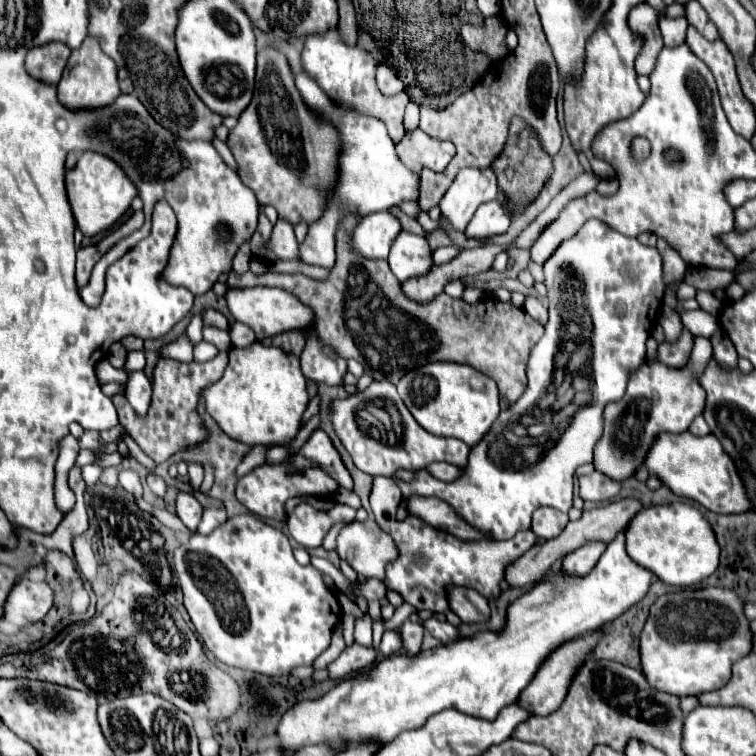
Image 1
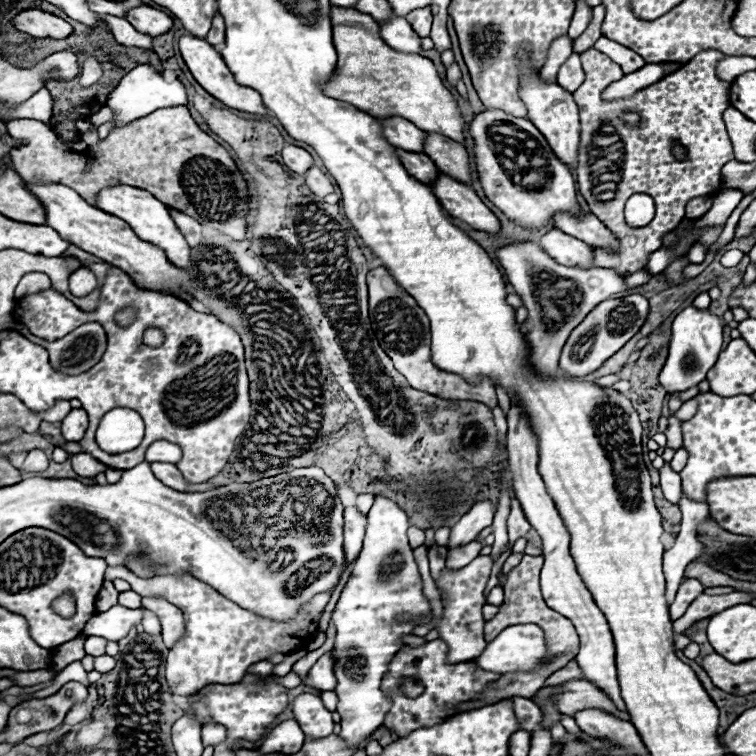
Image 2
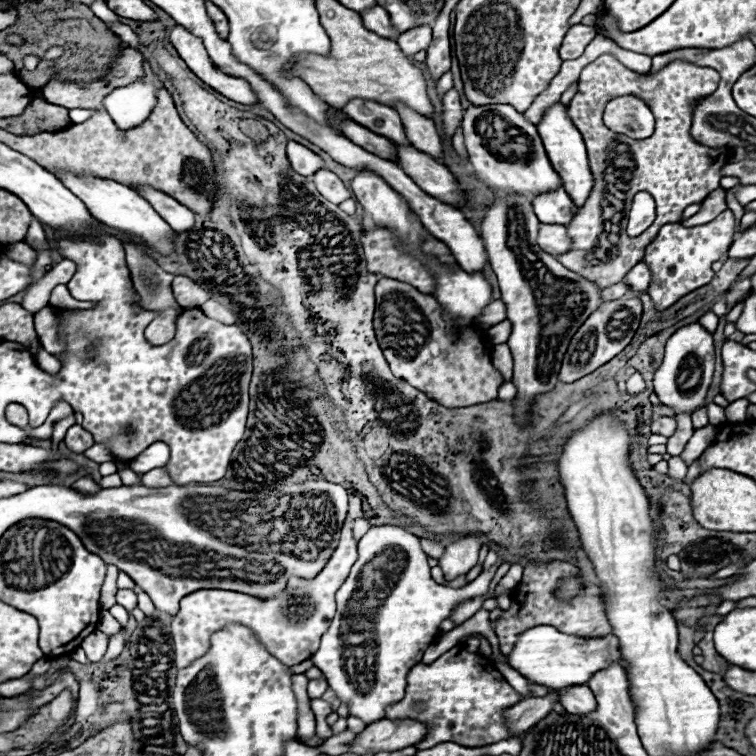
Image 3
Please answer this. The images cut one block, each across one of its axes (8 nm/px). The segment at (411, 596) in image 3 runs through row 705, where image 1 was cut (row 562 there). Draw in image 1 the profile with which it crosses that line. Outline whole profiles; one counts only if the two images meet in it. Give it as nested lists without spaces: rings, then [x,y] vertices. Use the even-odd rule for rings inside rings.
[[[372,518],[366,522],[354,520],[342,528],[336,552],[360,576],[378,580],[384,580],[388,562],[396,560],[396,544],[392,544],[392,538]]]

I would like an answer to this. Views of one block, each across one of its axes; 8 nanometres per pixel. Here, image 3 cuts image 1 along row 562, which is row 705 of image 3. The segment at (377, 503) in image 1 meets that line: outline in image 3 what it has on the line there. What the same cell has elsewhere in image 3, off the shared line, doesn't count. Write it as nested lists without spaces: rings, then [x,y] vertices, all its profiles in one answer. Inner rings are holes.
[[[458,644],[432,664],[420,662],[410,670],[406,696],[400,702],[388,706],[386,718],[414,718],[428,724],[430,732],[420,744],[416,744],[418,750],[432,748],[446,740],[478,748],[510,738],[502,712],[514,706],[518,700],[520,694],[504,680],[488,656],[480,652],[468,652],[464,644]]]

